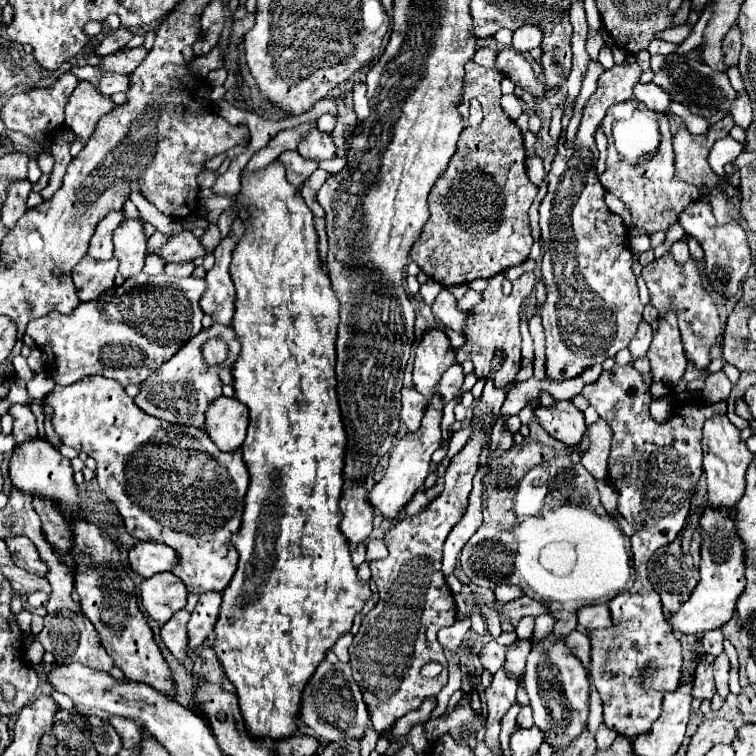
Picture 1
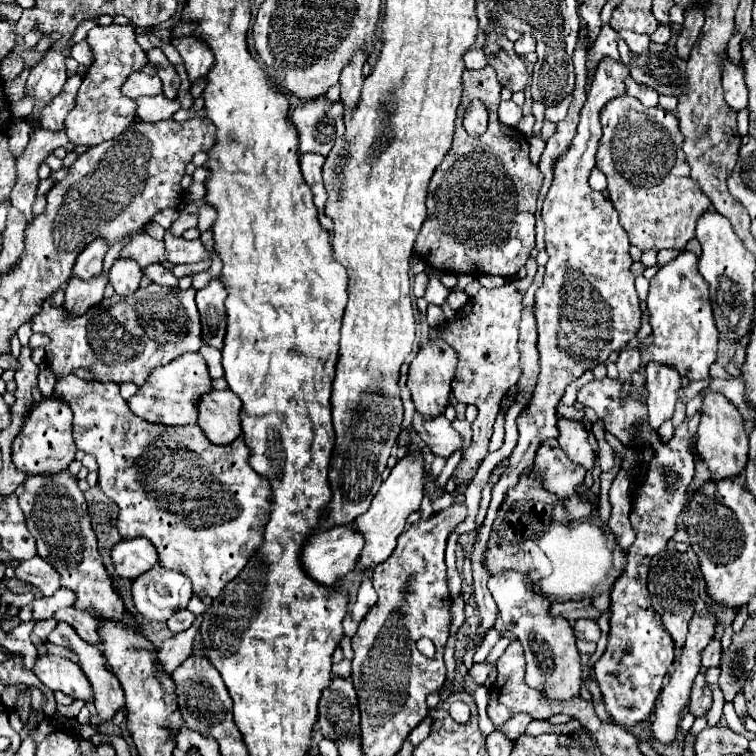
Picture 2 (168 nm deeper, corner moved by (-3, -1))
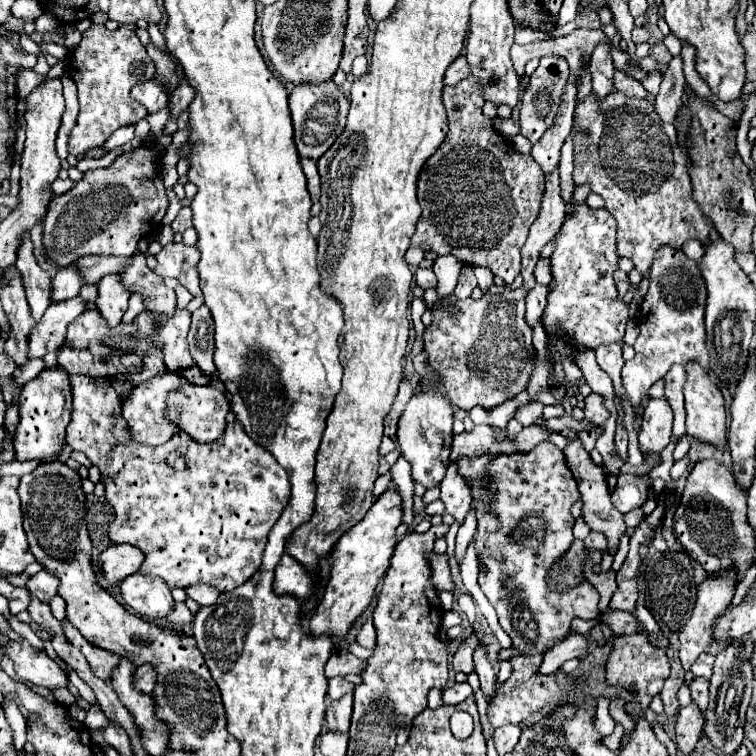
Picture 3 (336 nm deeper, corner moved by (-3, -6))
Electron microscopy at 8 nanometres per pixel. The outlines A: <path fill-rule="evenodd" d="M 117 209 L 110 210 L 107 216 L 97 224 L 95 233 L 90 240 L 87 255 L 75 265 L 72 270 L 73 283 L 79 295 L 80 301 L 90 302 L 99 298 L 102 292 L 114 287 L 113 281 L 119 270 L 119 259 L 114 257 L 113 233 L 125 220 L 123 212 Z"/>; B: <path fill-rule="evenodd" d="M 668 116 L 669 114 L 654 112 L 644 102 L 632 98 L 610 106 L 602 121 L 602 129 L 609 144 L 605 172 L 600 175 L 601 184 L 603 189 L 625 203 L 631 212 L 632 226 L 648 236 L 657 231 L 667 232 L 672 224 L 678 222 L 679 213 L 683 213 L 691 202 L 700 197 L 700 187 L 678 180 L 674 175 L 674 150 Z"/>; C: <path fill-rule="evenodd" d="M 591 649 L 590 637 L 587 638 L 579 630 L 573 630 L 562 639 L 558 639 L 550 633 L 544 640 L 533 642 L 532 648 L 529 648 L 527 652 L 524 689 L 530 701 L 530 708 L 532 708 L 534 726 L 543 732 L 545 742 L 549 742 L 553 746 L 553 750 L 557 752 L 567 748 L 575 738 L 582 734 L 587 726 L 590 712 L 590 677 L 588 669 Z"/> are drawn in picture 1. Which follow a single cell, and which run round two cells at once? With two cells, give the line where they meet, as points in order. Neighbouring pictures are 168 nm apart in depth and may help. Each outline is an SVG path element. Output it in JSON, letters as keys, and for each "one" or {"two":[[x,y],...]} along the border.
{"A":{"two":[[87,256],[93,257],[96,260],[106,260],[111,256],[113,257]]},"B":"one","C":{"two":[[565,638],[565,644],[587,669]]}}

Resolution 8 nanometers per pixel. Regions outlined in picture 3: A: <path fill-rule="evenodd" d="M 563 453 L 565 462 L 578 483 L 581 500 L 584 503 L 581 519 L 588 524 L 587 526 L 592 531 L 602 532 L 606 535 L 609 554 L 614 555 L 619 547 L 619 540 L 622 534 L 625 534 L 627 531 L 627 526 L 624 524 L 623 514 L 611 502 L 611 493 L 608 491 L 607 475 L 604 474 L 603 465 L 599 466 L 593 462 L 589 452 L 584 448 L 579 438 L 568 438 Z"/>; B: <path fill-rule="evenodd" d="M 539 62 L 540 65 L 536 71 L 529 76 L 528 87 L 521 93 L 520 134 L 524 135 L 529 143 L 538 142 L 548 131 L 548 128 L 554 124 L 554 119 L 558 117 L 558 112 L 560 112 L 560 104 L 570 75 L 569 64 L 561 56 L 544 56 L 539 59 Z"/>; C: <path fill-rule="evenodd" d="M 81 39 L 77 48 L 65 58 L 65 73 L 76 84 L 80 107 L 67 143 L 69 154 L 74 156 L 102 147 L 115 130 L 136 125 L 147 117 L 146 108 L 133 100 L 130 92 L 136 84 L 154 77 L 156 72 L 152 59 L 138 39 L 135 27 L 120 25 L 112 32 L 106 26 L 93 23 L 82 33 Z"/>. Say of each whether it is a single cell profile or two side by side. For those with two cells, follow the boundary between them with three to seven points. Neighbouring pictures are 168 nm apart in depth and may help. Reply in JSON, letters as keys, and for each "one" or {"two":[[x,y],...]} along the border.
{"A":"one","B":"one","C":"one"}

